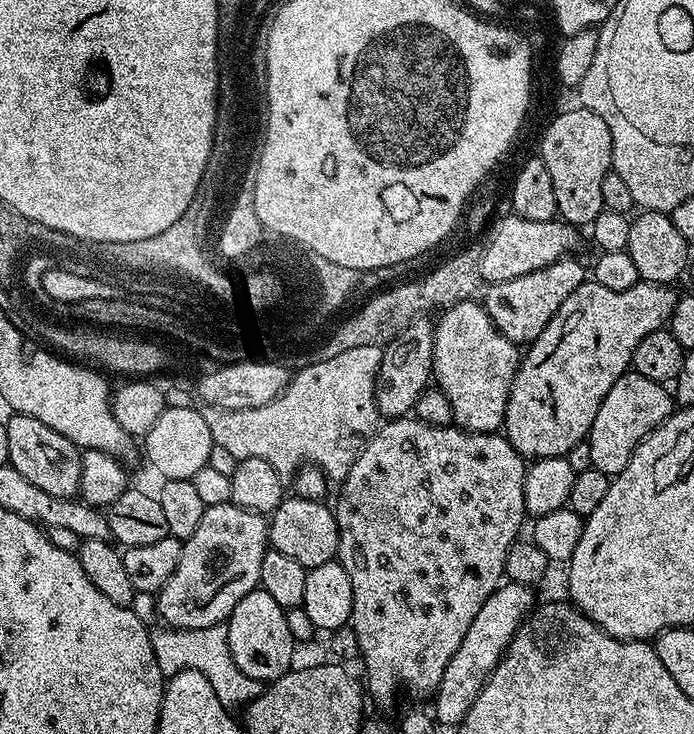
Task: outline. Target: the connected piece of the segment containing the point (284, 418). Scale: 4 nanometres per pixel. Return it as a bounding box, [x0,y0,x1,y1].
[203,346,383,481]

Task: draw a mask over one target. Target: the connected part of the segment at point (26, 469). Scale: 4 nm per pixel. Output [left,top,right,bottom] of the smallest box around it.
[6,414,81,497]

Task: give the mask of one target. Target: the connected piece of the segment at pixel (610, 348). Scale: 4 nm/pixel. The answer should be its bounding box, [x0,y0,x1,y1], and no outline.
[502,279,678,461]

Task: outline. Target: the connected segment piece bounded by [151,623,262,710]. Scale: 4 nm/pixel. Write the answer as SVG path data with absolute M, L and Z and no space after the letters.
M227 623L205 628L159 627L151 629L152 645L154 658L158 658L158 666L164 677L170 677L175 672L181 672L187 668L198 670L198 674L206 674L210 686L214 686L214 694L218 694L218 702L222 702L229 710L236 710L250 703L262 691L261 681L250 678L250 674L242 674L242 670L238 670L230 654Z

